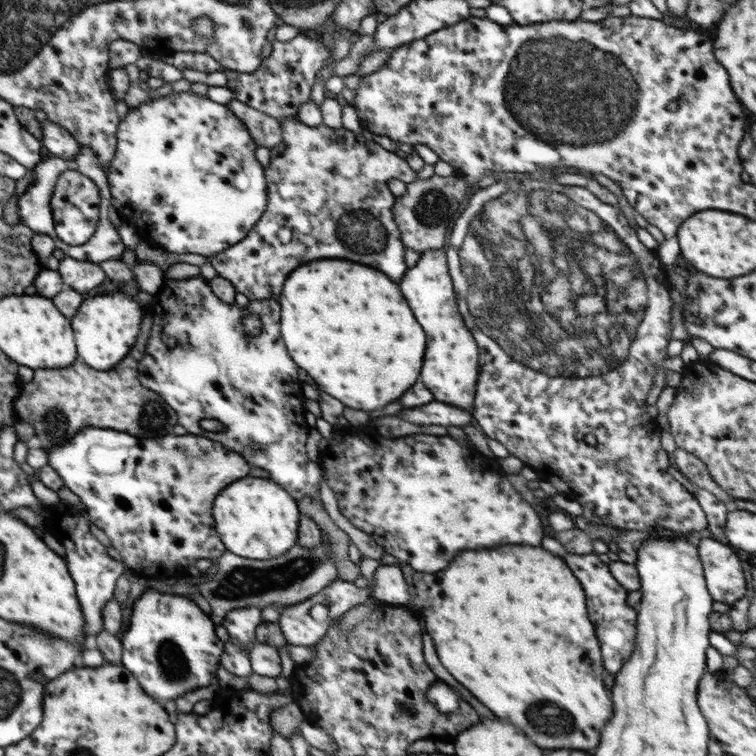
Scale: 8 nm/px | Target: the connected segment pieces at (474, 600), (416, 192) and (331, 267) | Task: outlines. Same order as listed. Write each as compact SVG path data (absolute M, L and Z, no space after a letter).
M500 546L500 548L492 548L492 550L484 548L484 550L462 552L454 558L454 562L450 562L450 566L446 570L440 570L438 574L420 574L408 564L398 567L402 569L406 579L412 603L417 606L417 610L422 608L422 614L424 614L426 626L428 626L426 632L430 632L430 636L434 638L434 646L436 646L437 655L444 668L456 680L460 680L460 684L464 684L486 708L498 718L504 718L510 724L514 724L518 730L522 730L538 748L590 750L590 748L598 746L602 728L606 726L606 722L610 720L610 714L614 710L612 700L608 696L608 686L606 686L610 680L604 670L604 659L600 652L600 642L596 638L596 630L588 618L584 587L582 587L582 583L578 582L578 578L574 578L572 570L564 564L564 560L560 560L558 556L554 556L542 548L534 548L534 546Z
M457 174L450 177L434 175L424 179L405 183L406 195L396 196L392 205L392 214L405 248L423 253L430 249L442 249L446 244L446 230L452 224L452 218L462 208L462 202L468 198L470 184Z
M330 258L302 264L286 278L280 306L280 330L292 360L348 408L378 410L418 380L426 334L398 284L380 270Z

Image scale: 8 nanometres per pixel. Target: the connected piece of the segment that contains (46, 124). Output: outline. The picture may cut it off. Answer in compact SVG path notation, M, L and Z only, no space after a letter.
M44 117L40 123L43 132L41 142L51 155L68 160L79 152L80 144L62 125L48 121Z

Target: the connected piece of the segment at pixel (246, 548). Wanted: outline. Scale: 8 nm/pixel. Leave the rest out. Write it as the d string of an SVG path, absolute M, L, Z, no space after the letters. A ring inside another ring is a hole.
M242 478L226 486L214 498L214 529L224 543L225 551L252 560L271 560L291 550L298 542L301 513L288 491L266 478Z

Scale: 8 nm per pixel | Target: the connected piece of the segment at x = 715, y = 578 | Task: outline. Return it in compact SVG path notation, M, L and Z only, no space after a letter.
M702 538L697 552L713 600L730 606L744 603L748 569L743 556L732 546L713 538Z

